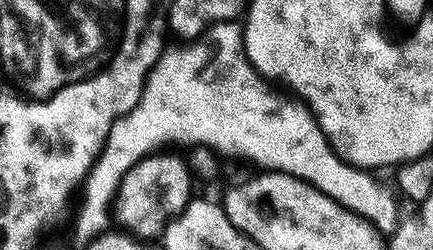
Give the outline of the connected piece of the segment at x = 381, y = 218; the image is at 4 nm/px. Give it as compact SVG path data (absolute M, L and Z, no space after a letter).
M235 23L212 24L201 39L179 43L176 49L168 48L164 51L147 76L142 98L129 110L126 117L119 117L113 123L111 130L115 133L115 145L108 141L103 144L102 154L96 157L95 165L87 175L85 184L91 188L91 217L99 217L99 201L114 200L123 177L135 166L138 158L150 157L168 147L175 147L171 145L187 145L186 147L206 147L224 158L244 157L255 165L263 165L259 167L267 171L290 173L308 182L313 188L320 189L326 197L339 193L336 203L344 205L346 201L355 201L351 210L358 217L372 222L381 231L390 230L391 221L400 220L394 199L371 178L374 176L368 170L348 165L335 152L332 142L327 140L311 110L302 100L274 93L254 68L258 69L245 48L244 30L240 26L238 29Z

